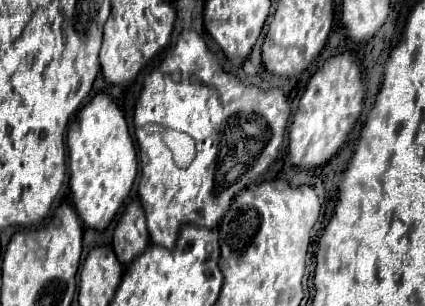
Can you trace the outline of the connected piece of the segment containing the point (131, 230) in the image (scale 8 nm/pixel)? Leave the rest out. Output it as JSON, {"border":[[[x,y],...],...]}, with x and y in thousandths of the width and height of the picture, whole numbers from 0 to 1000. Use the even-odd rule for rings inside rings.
{"border":[[[311,657],[268,748],[268,827],[292,866],[306,866],[329,833],[329,820],[348,807],[348,794],[353,768],[339,683],[325,657]]]}

